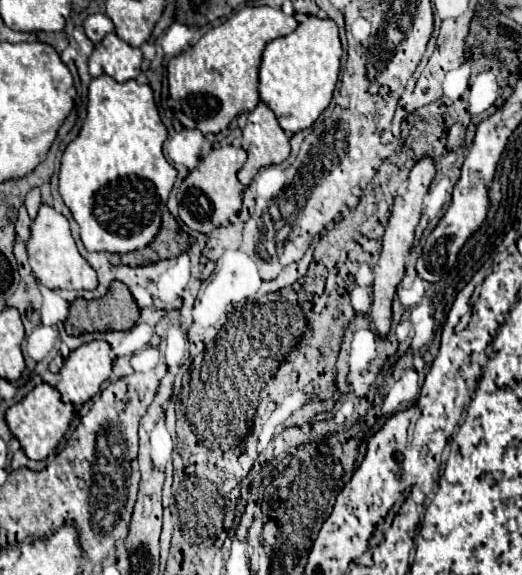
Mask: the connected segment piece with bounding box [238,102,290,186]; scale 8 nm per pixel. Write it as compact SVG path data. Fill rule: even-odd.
M260 102L248 114L248 126L244 128L242 148L246 150L248 160L238 172L238 180L244 186L252 182L254 174L260 168L282 164L290 156L288 136L280 128L274 112L264 102Z

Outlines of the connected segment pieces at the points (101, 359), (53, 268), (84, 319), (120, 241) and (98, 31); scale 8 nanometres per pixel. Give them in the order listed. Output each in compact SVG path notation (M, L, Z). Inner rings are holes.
M92 340L76 348L66 358L62 380L56 386L62 394L62 400L80 406L98 394L100 384L108 380L112 372L112 362L114 354L106 340Z
M42 204L40 212L32 224L32 238L28 240L28 258L30 268L40 284L50 290L64 288L64 290L94 290L98 286L98 276L92 266L80 256L76 242L70 234L68 220L56 212L54 208Z
M118 280L110 284L110 290L106 296L87 301L88 316L85 316L87 305L84 301L84 299L78 299L70 305L69 315L65 321L65 330L69 335L79 336L96 331L127 331L140 318L140 310L128 286Z
M100 76L100 78L94 78L92 80L90 90L88 90L88 116L86 116L86 122L84 122L78 138L68 144L68 148L66 148L64 156L62 156L62 166L60 166L60 196L64 200L64 204L70 208L74 220L78 222L80 236L82 236L84 248L88 252L116 252L116 254L126 254L126 252L136 252L140 248L146 248L154 240L154 236L158 234L160 224L162 224L162 210L160 210L160 206L166 204L168 194L170 194L170 190L172 190L172 186L176 182L176 174L178 174L176 168L170 166L170 162L162 154L162 144L164 144L166 138L168 138L168 130L162 124L160 112L158 112L156 102L154 102L154 92L152 92L152 88L148 84L138 84L136 80L128 80L124 84L118 84L110 76Z
M92 14L84 20L84 30L86 30L86 36L98 46L100 40L114 30L114 24L106 14Z

